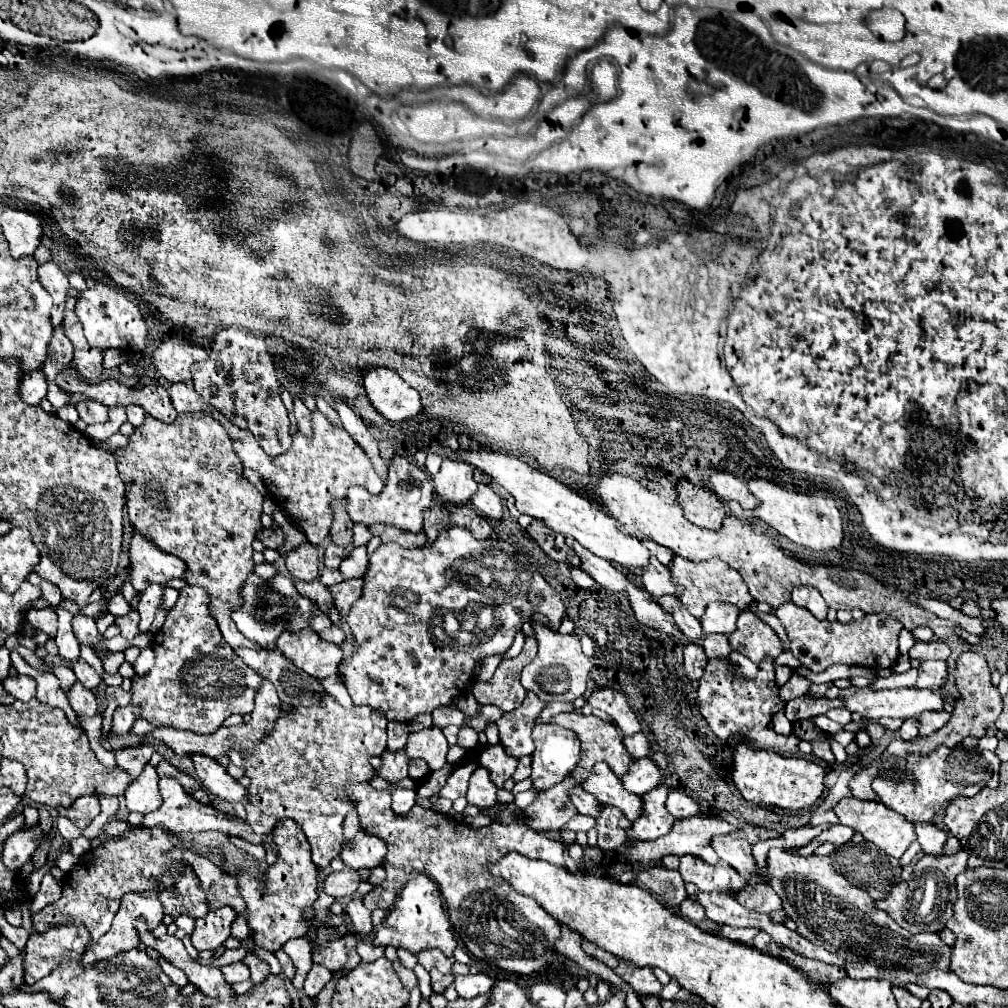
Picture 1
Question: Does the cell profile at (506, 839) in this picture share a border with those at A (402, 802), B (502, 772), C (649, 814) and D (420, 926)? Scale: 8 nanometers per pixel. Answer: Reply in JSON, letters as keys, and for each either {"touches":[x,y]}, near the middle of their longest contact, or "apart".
{"A":{"touches":[396,812]},"B":"apart","C":"apart","D":{"touches":[441,897]}}

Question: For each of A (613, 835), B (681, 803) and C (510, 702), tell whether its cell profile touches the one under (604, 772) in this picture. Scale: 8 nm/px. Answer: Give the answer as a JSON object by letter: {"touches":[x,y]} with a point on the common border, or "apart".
{"A":{"touches":[618,808]},"B":"apart","C":"apart"}

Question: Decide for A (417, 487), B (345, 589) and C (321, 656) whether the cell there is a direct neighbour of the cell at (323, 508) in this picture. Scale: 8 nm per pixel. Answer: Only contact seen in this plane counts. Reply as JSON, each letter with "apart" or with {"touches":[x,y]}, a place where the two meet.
{"A":{"touches":[366,488]},"B":"apart","C":"apart"}

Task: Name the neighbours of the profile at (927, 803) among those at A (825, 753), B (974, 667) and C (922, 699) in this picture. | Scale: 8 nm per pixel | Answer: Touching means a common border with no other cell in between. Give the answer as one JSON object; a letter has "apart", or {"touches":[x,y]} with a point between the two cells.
{"A":"apart","B":{"touches":[921,754]},"C":"apart"}

